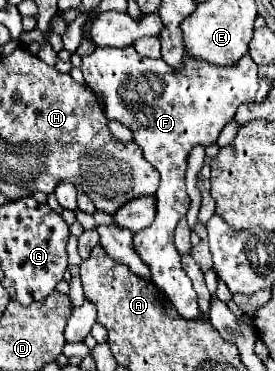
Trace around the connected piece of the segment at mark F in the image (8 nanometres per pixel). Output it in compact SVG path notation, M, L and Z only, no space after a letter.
M94 44L94 52L90 56L82 58L82 72L84 72L86 84L94 92L104 94L106 116L112 120L118 120L120 124L124 124L126 128L132 130L134 142L142 148L144 158L160 172L162 180L160 180L160 188L156 192L156 220L148 228L134 234L134 248L140 254L140 258L150 266L152 282L162 292L166 292L166 296L170 298L170 302L174 304L178 314L184 316L186 320L198 320L200 310L198 310L198 302L196 302L196 292L194 292L188 276L182 272L180 254L174 248L174 228L176 228L178 220L186 216L188 206L190 206L190 198L188 198L186 186L184 186L184 172L186 172L186 164L188 164L188 154L196 144L208 146L208 144L216 142L216 138L222 132L222 128L226 126L226 122L234 118L238 106L254 100L254 96L258 92L258 66L250 60L248 54L240 58L240 64L236 64L236 68L196 64L192 60L192 56L184 56L184 68L172 70L172 66L168 66L162 58L158 58L158 60L144 58L132 46L128 46L128 48L100 48Z

